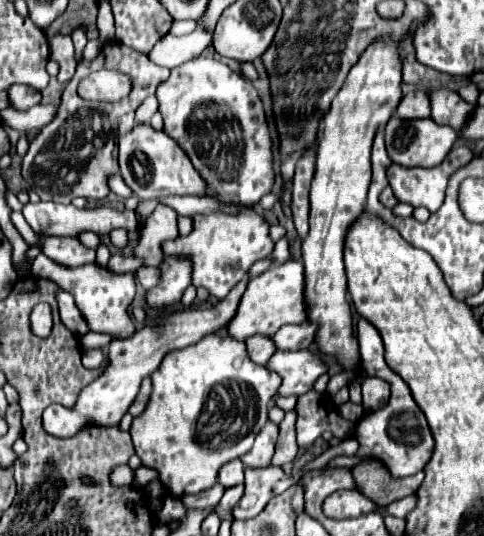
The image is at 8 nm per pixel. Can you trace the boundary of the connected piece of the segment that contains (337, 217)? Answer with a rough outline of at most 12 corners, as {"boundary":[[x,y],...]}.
{"boundary":[[373,42],[323,118],[303,240],[317,344],[359,362],[343,266],[371,144],[401,102],[401,58]]}

